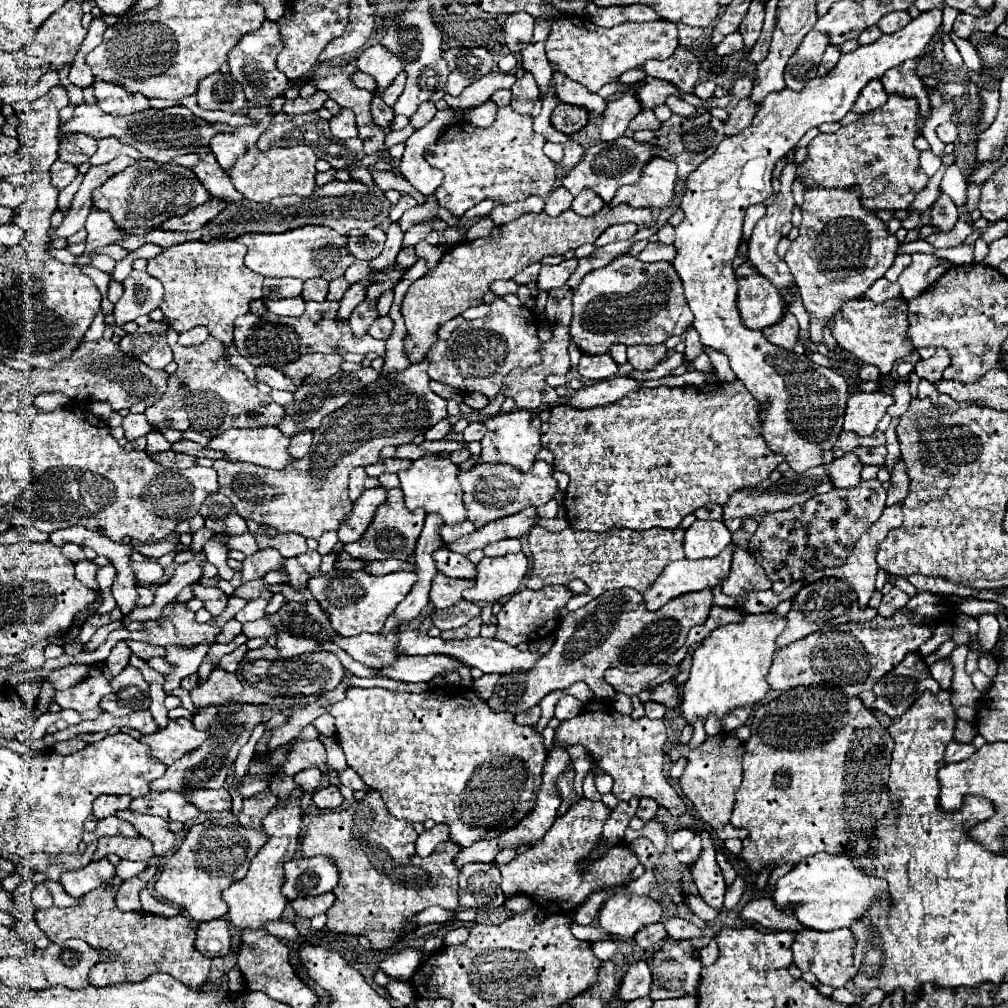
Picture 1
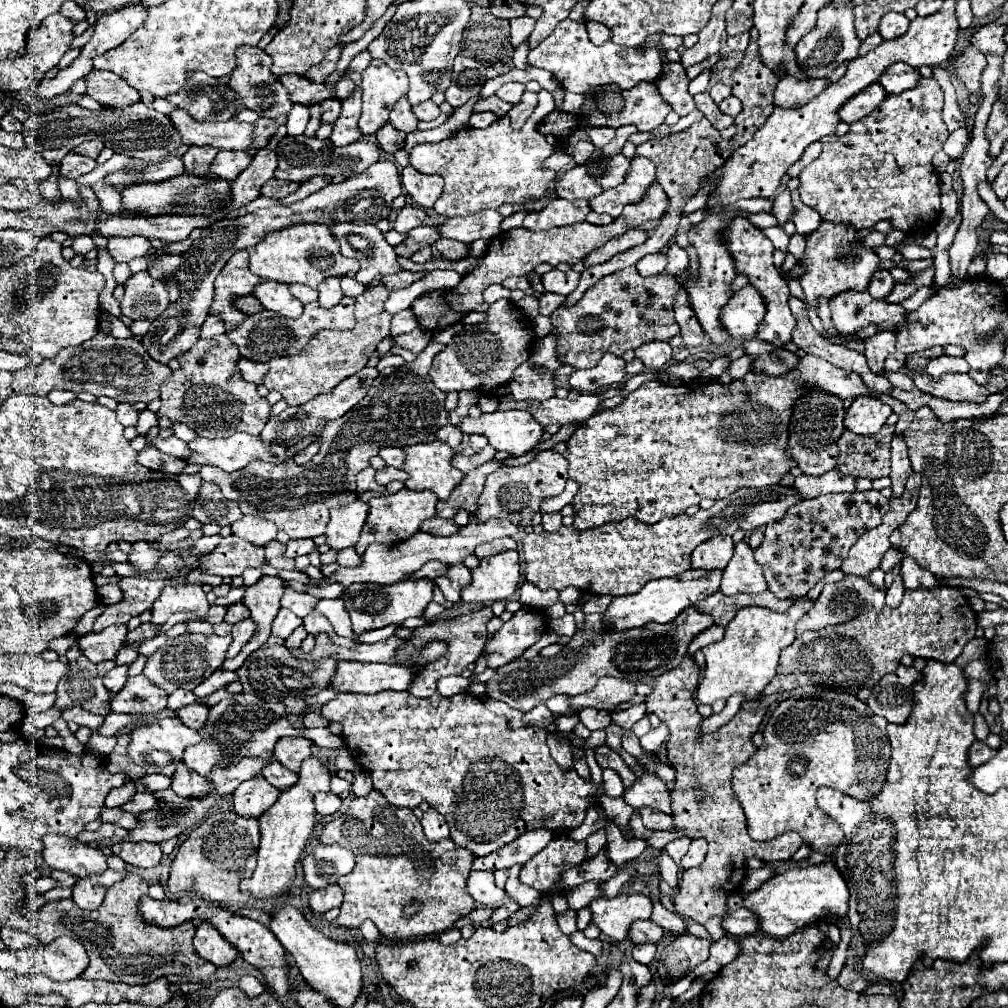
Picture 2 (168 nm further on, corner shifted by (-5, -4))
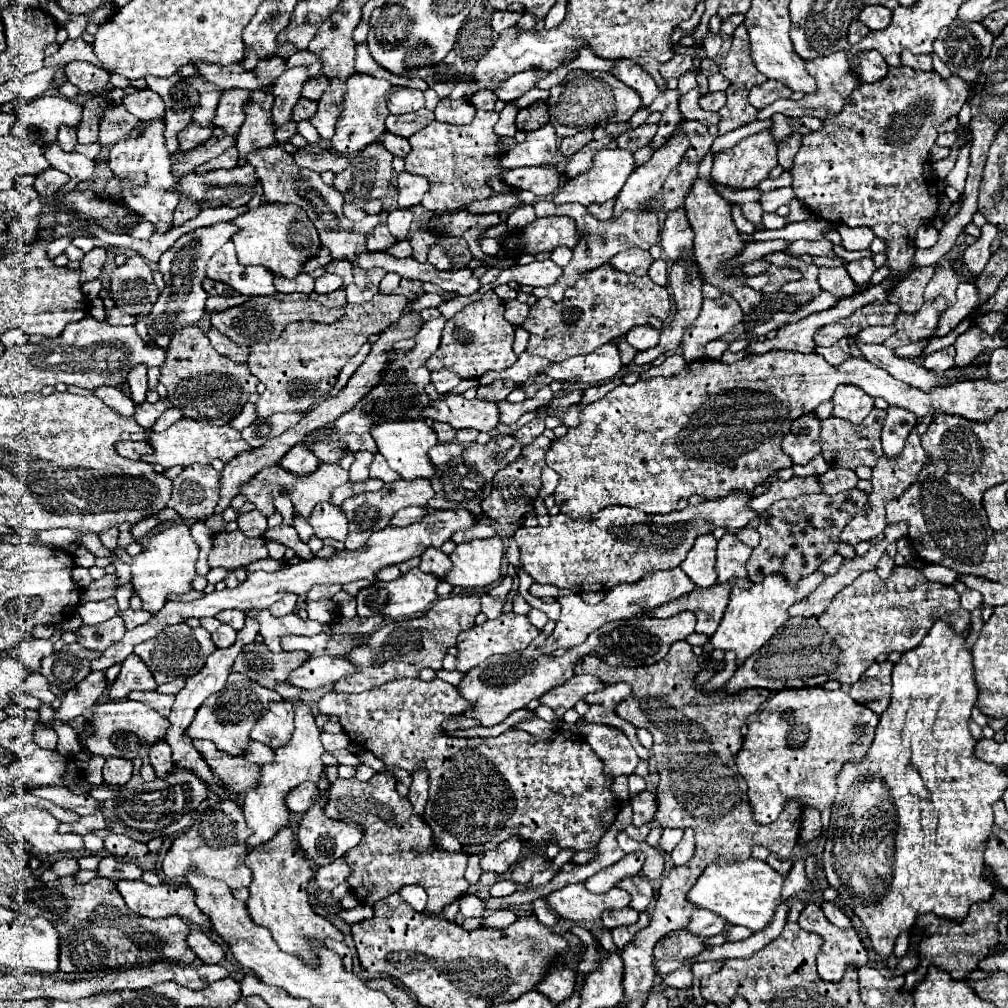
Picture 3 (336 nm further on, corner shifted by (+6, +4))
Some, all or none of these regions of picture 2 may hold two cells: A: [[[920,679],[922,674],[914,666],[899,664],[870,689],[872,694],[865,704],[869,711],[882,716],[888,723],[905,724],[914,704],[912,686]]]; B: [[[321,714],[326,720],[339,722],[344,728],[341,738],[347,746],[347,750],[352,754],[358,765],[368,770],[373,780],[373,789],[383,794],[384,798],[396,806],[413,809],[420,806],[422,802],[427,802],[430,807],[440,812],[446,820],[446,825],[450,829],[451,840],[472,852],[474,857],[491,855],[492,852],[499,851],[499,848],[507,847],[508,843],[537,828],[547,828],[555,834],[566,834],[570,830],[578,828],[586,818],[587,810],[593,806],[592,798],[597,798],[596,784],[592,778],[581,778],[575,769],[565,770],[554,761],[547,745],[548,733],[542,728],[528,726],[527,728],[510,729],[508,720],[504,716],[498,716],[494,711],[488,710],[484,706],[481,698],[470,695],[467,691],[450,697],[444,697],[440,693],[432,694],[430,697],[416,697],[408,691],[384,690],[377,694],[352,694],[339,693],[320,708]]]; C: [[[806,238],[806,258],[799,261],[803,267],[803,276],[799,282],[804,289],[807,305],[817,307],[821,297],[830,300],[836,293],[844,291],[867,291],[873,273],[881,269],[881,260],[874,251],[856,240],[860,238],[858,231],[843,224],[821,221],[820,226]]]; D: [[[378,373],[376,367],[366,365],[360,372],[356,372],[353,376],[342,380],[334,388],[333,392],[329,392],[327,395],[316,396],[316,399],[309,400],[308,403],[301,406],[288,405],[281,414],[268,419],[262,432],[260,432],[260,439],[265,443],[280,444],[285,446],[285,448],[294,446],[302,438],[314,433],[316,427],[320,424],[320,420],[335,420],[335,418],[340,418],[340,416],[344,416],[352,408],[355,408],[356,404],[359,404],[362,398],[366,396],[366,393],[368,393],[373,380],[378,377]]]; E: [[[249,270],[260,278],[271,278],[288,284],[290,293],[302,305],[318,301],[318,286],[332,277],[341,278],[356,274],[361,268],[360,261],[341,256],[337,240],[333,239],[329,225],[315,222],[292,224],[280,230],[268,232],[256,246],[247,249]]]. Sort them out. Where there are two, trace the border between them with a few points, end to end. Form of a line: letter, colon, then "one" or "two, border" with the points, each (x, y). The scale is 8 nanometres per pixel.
A: one
B: one
C: one
D: one
E: two, border (288, 284), (302, 283), (305, 286), (317, 289)

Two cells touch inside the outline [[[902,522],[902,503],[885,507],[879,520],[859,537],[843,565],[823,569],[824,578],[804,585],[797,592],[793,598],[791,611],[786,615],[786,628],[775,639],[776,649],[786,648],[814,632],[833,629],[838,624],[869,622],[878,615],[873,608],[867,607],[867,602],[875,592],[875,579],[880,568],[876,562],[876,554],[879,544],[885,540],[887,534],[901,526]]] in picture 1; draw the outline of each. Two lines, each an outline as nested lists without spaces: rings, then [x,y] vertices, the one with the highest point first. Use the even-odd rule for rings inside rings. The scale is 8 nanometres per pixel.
[[[902,503],[895,504],[894,506],[888,506],[884,508],[883,514],[879,517],[879,520],[872,524],[859,540],[855,543],[855,546],[848,556],[844,564],[838,568],[823,569],[825,577],[832,577],[832,579],[843,580],[843,583],[848,584],[852,588],[852,592],[856,594],[856,603],[858,603],[859,609],[864,609],[868,606],[870,597],[875,592],[876,576],[880,568],[876,562],[876,554],[879,549],[879,544],[885,540],[887,534],[901,526],[903,522]]]
[[[832,577],[819,578],[811,584],[804,585],[794,596],[791,611],[786,615],[786,628],[775,639],[776,649],[786,648],[814,632],[833,629],[838,624],[869,622],[877,615],[873,608],[859,609],[856,594],[848,584],[843,583],[843,580]]]

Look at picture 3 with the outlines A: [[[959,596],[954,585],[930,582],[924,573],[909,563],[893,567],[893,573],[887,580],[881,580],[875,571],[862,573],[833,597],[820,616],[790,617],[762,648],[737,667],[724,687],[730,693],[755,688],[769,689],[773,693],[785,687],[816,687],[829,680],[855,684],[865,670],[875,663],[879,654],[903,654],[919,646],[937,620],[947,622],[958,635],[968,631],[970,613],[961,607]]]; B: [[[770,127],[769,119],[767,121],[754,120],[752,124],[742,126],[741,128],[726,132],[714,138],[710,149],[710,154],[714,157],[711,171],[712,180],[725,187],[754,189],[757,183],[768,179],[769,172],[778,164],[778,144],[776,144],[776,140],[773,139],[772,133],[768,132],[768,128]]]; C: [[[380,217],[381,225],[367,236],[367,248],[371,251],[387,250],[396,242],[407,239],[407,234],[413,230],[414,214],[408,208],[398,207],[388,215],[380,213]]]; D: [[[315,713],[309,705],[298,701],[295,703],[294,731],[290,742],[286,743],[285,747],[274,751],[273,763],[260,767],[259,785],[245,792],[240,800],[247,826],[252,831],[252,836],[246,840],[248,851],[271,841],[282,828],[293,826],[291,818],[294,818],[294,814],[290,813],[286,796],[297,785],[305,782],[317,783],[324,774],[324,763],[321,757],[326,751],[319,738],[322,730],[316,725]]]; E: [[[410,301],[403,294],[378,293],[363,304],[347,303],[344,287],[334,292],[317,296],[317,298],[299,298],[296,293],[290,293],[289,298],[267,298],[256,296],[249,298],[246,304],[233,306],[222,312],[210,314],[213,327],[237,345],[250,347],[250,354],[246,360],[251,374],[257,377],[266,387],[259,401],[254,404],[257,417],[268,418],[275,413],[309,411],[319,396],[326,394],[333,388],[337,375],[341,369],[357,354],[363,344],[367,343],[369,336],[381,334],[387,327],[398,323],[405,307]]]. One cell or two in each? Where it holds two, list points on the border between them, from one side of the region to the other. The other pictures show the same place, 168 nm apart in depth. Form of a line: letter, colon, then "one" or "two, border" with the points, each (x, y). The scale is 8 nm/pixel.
A: one
B: two, border (767, 131), (762, 130), (746, 136), (731, 147), (719, 151), (714, 157)
C: two, border (388, 215), (385, 219), (385, 225), (388, 231), (398, 240)
D: one
E: two, border (347, 303), (344, 313), (332, 322), (309, 319), (292, 321), (275, 339), (249, 346)

